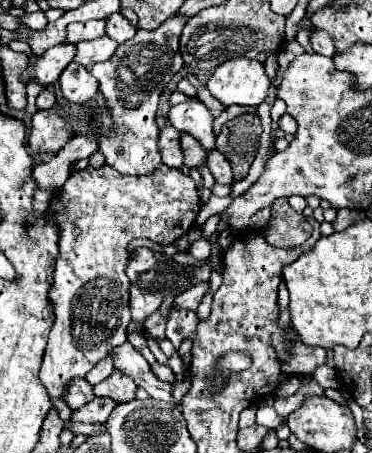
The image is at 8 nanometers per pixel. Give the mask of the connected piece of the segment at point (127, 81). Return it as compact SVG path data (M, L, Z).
M169 17L155 31L137 29L135 37L121 43L109 61L87 67L87 71L93 73L93 77L99 81L99 91L103 93L115 123L113 129L101 137L99 149L107 163L119 173L151 175L161 163L161 153L157 149L159 127L155 125L155 113L159 95L171 77L183 67L183 59L179 55L179 35L183 25L183 17Z

